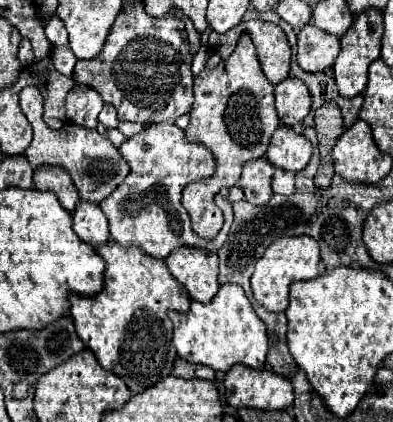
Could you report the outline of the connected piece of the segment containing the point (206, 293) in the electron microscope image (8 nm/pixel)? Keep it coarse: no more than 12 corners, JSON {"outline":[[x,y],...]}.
{"outline":[[181,247],[165,259],[191,299],[219,289],[217,255]]}

